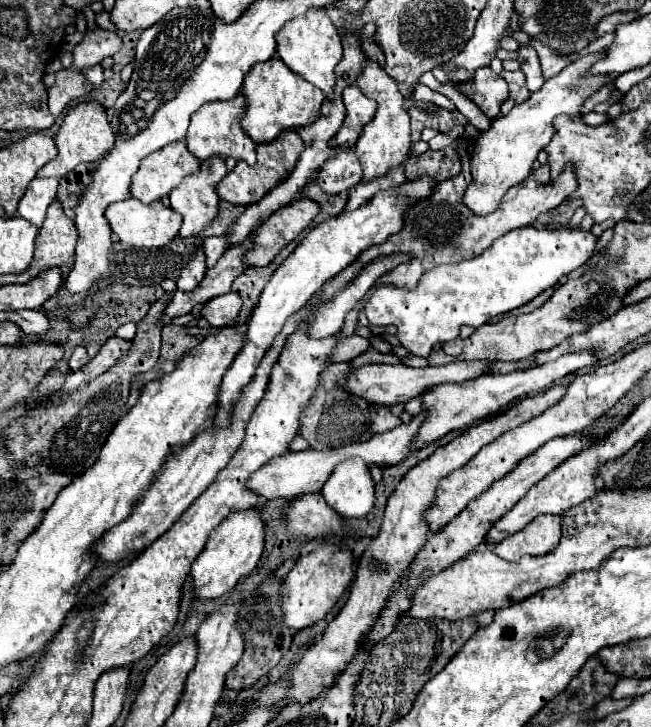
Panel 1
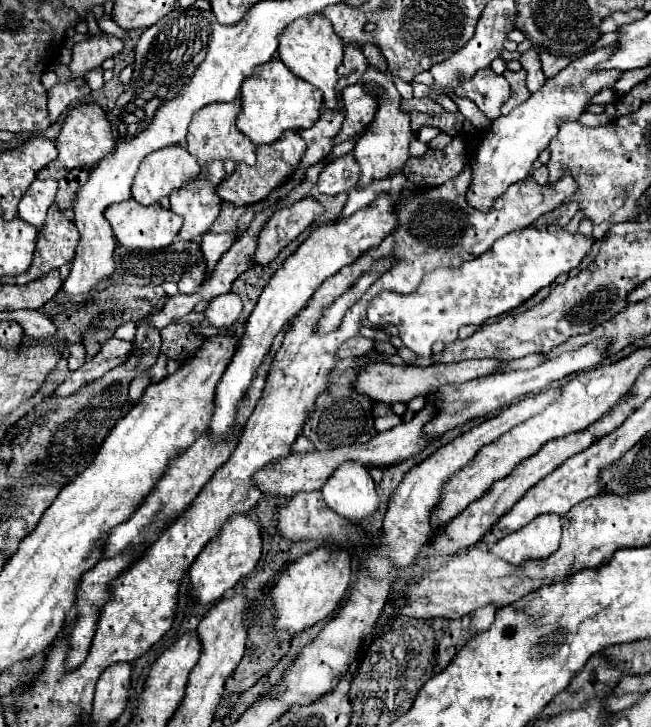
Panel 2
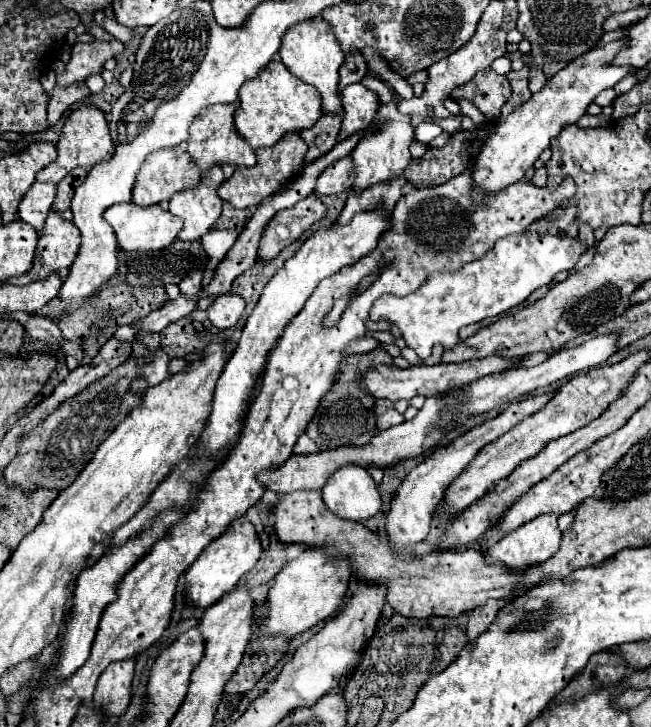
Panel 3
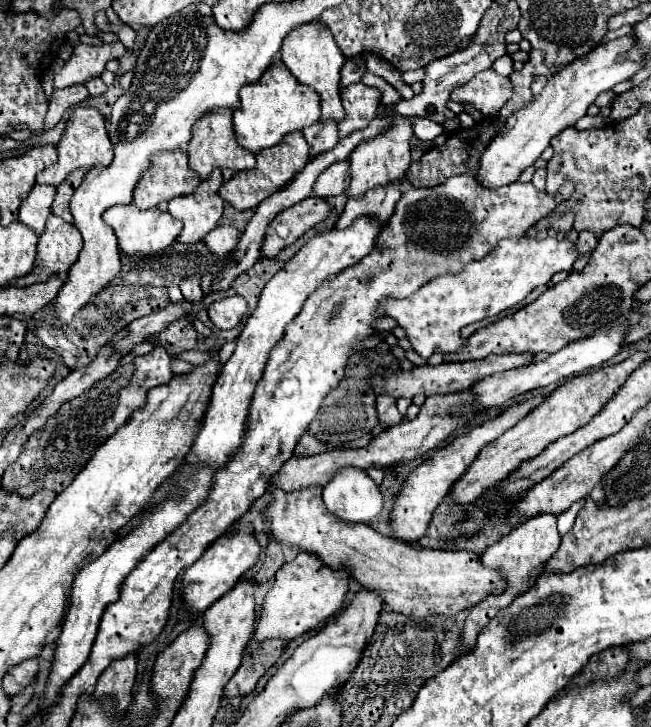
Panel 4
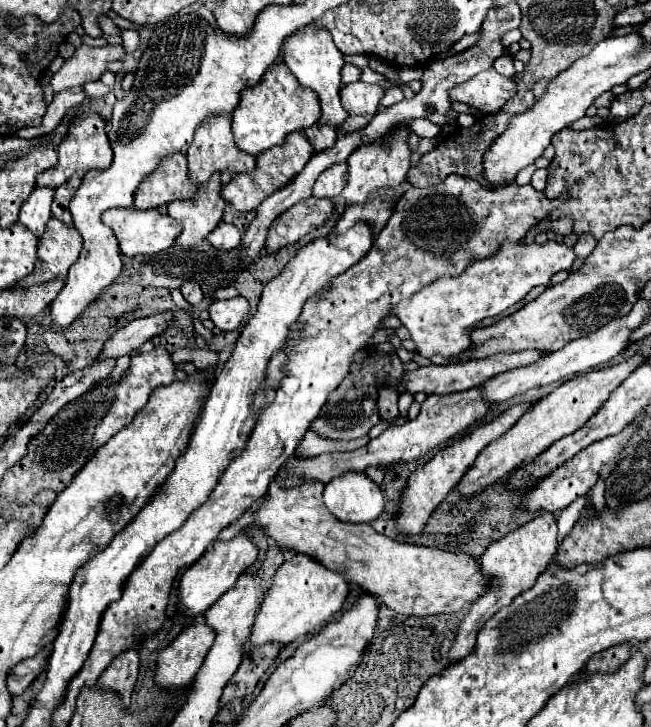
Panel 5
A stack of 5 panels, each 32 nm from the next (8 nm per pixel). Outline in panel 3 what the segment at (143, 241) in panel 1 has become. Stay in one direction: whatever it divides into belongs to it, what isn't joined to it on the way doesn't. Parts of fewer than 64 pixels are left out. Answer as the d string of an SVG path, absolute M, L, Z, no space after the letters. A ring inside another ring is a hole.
M134 202L128 204L116 204L110 206L104 212L104 218L108 220L108 224L114 228L114 234L118 238L120 248L134 252L134 250L162 250L166 246L170 246L174 242L174 238L178 236L178 232L182 230L182 220L178 216L172 216L168 210L162 210L158 204L152 208L140 208Z

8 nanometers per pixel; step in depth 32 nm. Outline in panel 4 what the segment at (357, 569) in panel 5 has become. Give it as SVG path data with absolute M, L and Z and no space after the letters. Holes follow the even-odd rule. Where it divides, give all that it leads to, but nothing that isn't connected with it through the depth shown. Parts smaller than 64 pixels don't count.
M304 488L296 492L272 490L274 502L264 508L264 518L270 522L270 532L280 544L298 546L306 552L322 556L332 568L346 568L350 576L384 596L384 602L404 616L426 618L432 614L454 616L460 610L480 604L486 596L502 594L506 578L500 570L486 568L474 552L446 550L416 550L408 544L398 544L388 536L378 534L366 524L348 524L336 520L322 502L322 488Z

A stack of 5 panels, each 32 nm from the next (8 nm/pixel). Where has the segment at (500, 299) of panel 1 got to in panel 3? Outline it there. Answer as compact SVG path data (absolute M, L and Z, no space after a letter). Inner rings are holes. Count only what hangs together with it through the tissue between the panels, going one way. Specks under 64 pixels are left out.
M526 230L520 234L510 234L506 238L500 238L492 250L488 250L486 256L480 260L464 264L456 272L438 272L430 274L424 284L408 294L408 296L380 296L376 304L372 306L370 320L388 320L396 324L402 332L402 338L408 348L412 348L420 358L428 358L432 352L432 346L440 342L444 348L452 348L458 344L458 330L466 324L478 324L484 318L494 318L510 308L522 304L536 288L548 286L558 272L568 272L576 266L578 258L588 250L586 244L582 244L580 238L570 238L568 234L538 234L534 230Z

